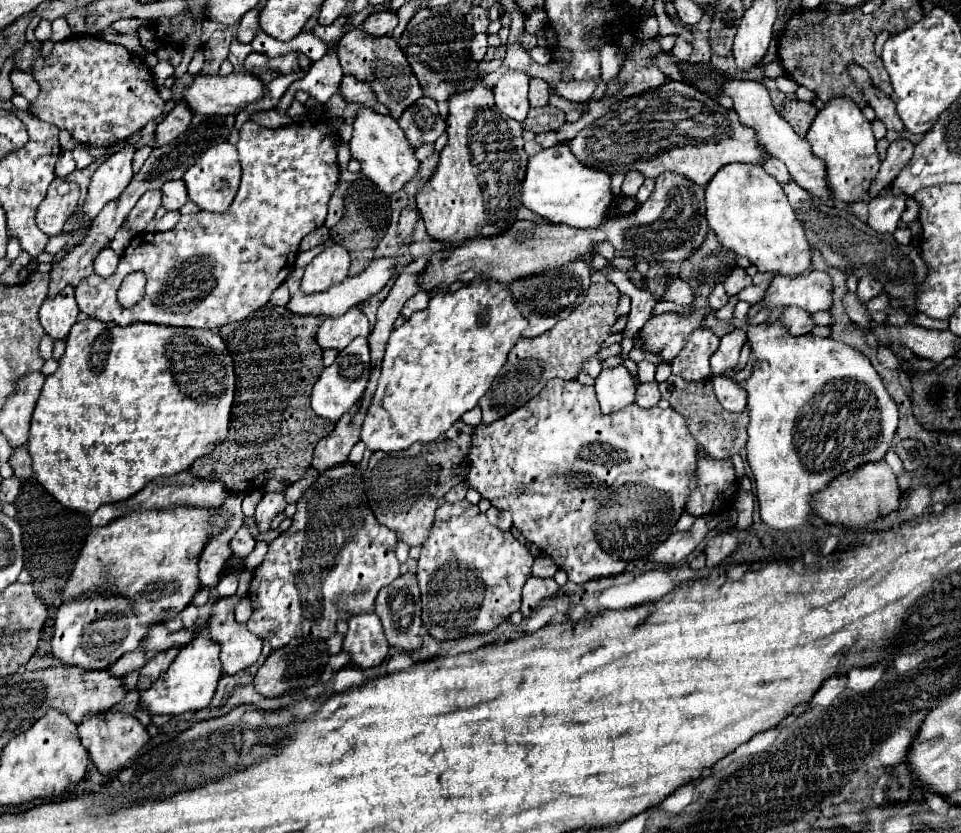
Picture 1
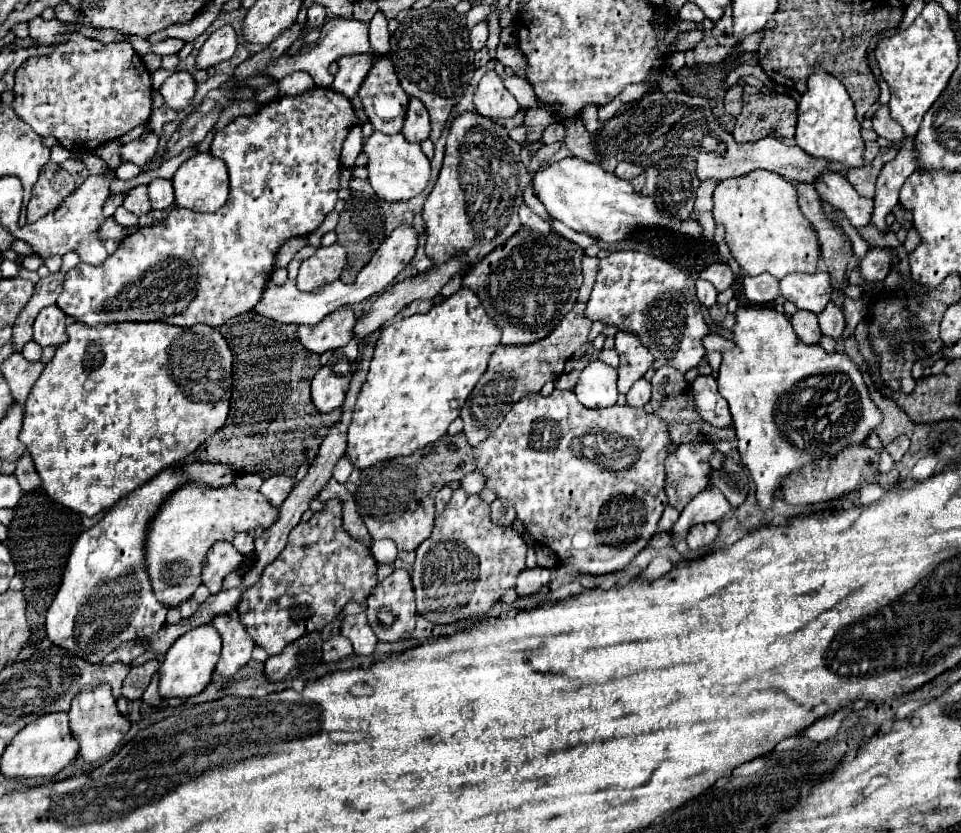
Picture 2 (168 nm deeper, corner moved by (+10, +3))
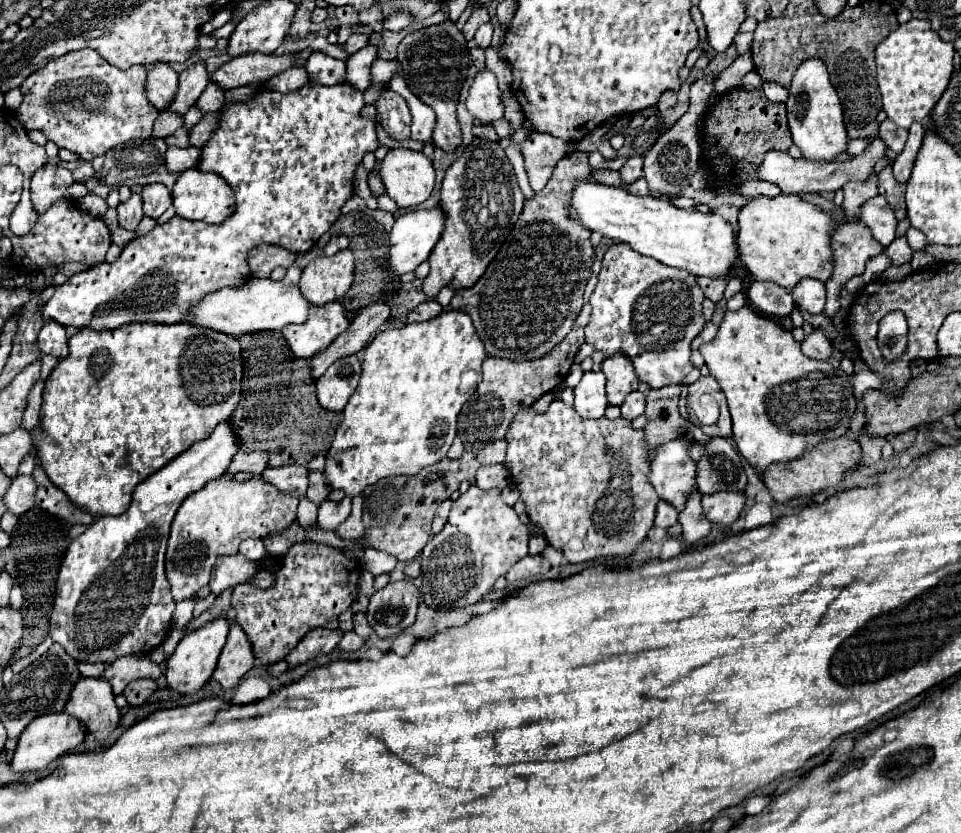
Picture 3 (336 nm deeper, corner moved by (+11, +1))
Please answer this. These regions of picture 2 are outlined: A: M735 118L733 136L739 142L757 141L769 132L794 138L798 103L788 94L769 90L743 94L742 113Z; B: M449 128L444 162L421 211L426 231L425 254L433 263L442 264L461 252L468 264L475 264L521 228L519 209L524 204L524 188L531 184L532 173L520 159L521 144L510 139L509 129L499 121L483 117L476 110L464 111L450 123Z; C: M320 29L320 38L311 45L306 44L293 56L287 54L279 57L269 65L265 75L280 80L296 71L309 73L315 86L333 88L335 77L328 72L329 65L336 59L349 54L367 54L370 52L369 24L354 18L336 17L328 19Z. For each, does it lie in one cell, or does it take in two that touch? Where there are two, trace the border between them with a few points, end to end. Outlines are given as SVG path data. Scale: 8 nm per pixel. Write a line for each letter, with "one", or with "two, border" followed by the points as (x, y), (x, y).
A: one
B: one
C: one

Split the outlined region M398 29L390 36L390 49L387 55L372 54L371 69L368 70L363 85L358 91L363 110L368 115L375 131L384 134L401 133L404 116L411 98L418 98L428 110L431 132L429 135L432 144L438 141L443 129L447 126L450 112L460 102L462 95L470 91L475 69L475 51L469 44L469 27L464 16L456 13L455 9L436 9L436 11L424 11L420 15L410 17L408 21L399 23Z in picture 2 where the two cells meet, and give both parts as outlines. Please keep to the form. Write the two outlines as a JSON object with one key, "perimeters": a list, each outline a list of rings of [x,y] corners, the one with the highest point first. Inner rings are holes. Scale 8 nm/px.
{"perimeters":[[[[436,9],[436,11],[424,11],[420,15],[410,17],[408,21],[399,23],[398,29],[390,36],[390,49],[387,57],[392,60],[401,87],[411,98],[418,98],[428,110],[431,132],[429,135],[432,144],[438,141],[443,129],[447,126],[450,112],[460,102],[462,95],[470,91],[475,69],[475,51],[469,44],[469,27],[464,16],[456,13],[455,9]]],[[[372,54],[371,69],[368,70],[368,74],[364,78],[363,85],[360,86],[357,95],[361,99],[363,110],[368,115],[368,119],[375,131],[384,134],[401,133],[404,116],[406,116],[411,97],[401,87],[392,60],[387,55]]]]}

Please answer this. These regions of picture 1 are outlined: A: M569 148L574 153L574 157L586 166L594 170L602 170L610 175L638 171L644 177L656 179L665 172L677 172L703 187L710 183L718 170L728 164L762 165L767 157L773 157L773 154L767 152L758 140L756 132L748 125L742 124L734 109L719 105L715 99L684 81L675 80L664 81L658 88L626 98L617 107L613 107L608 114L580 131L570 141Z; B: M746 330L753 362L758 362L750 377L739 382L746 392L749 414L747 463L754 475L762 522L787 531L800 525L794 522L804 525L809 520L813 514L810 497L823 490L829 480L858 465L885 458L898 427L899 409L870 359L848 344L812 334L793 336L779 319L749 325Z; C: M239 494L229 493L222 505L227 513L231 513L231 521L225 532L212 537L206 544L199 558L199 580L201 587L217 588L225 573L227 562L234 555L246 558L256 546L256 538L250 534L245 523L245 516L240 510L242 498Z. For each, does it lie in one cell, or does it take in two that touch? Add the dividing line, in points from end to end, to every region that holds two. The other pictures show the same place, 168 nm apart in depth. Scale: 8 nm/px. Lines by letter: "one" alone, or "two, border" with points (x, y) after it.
A: one
B: one
C: two, border (245, 523), (234, 533), (230, 540), (233, 554)

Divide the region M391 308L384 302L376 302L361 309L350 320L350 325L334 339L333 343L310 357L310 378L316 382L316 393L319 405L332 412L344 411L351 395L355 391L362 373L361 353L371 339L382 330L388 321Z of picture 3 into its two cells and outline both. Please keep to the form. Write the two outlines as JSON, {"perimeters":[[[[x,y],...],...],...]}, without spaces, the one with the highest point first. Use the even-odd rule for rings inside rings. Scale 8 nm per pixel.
{"perimeters":[[[[376,302],[359,310],[350,320],[349,327],[329,347],[310,357],[310,378],[313,382],[317,382],[335,361],[361,355],[371,339],[382,330],[390,314],[391,308],[384,302]]],[[[359,355],[335,361],[325,374],[317,379],[316,393],[319,405],[332,412],[344,411],[359,383],[361,373],[362,362]]]]}

